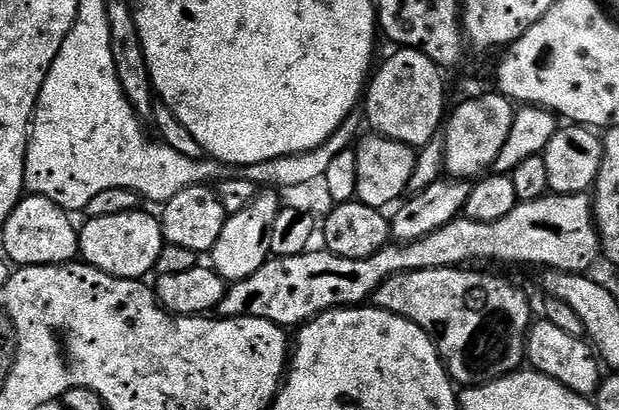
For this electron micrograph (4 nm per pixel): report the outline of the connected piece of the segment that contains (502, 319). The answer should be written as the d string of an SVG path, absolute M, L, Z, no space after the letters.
M448 266L391 276L391 280L384 282L371 299L372 305L377 309L403 316L423 328L423 332L427 332L436 344L437 355L450 378L461 388L485 386L497 378L518 373L526 361L525 342L529 339L529 327L535 321L533 310L529 307L529 298L523 291L516 290L505 278L480 274L477 270L480 269Z

